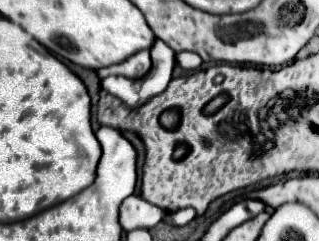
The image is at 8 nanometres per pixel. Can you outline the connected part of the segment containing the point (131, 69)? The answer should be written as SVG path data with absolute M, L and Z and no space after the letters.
M139 50L137 54L133 54L125 62L109 66L109 68L99 68L99 70L95 70L95 74L99 78L105 78L109 74L121 74L121 76L127 76L127 78L139 78L139 76L145 76L149 72L149 68L151 68L149 50Z

